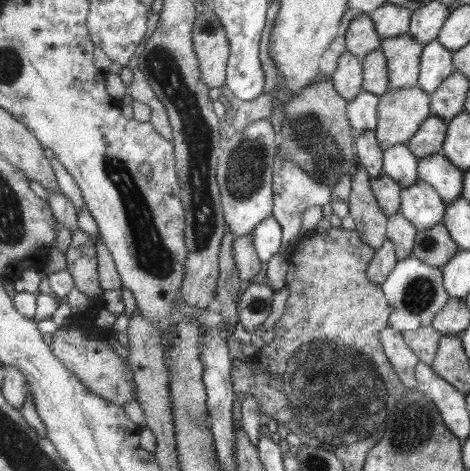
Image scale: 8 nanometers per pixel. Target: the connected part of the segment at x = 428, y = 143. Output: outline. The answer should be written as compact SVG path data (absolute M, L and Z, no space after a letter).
M431 116L423 121L419 131L407 143L416 159L442 152L443 143L447 139L447 124L448 122L440 119L439 116Z

